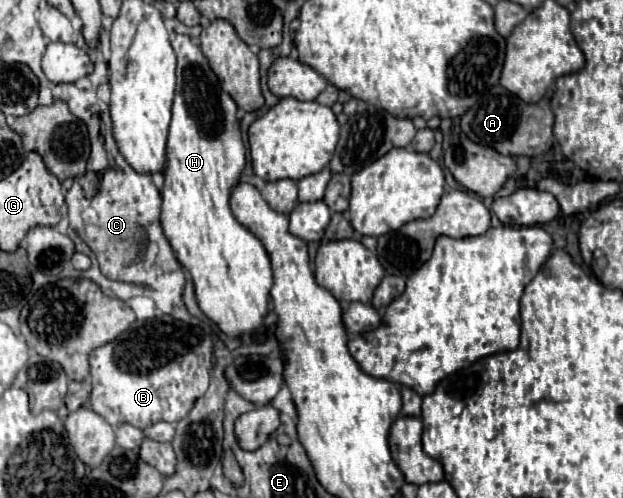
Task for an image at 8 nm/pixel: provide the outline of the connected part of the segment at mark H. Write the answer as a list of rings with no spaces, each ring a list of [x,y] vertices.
[[[173,35],[171,45],[177,55],[177,89],[173,101],[173,119],[167,139],[165,183],[161,187],[161,227],[177,261],[191,273],[195,295],[201,311],[213,319],[225,335],[239,337],[243,333],[257,335],[263,331],[263,319],[269,309],[269,289],[273,285],[271,263],[261,241],[243,227],[229,209],[233,187],[241,181],[245,169],[245,145],[241,139],[237,105],[219,85],[217,75],[211,71],[199,45],[189,35]]]

